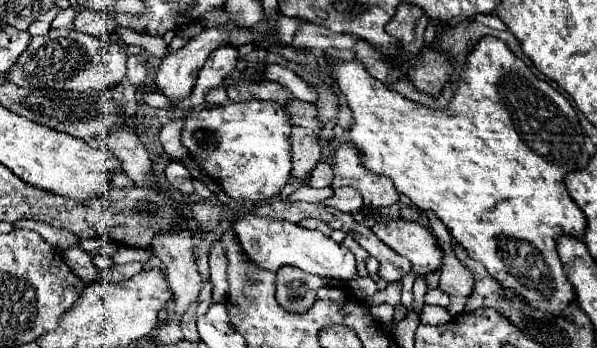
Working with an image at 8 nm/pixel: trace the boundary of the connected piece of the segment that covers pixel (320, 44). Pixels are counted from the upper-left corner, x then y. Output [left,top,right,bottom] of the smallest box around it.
[294,23,356,49]

